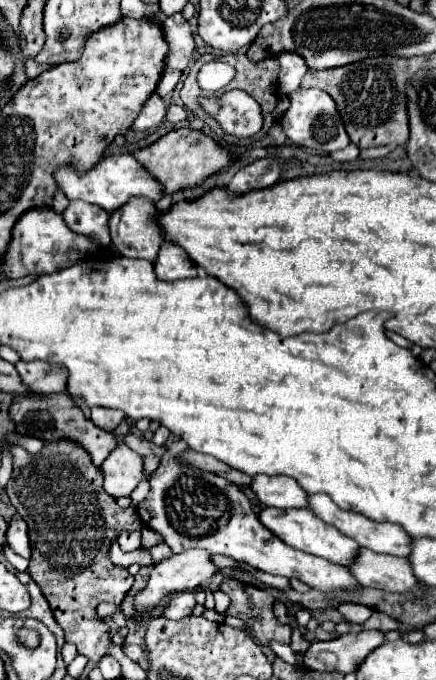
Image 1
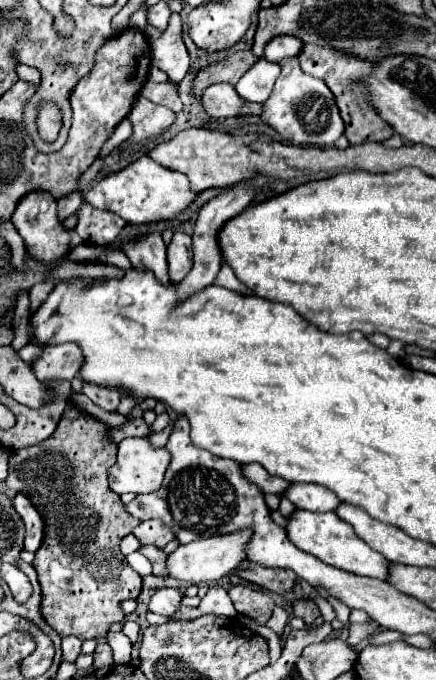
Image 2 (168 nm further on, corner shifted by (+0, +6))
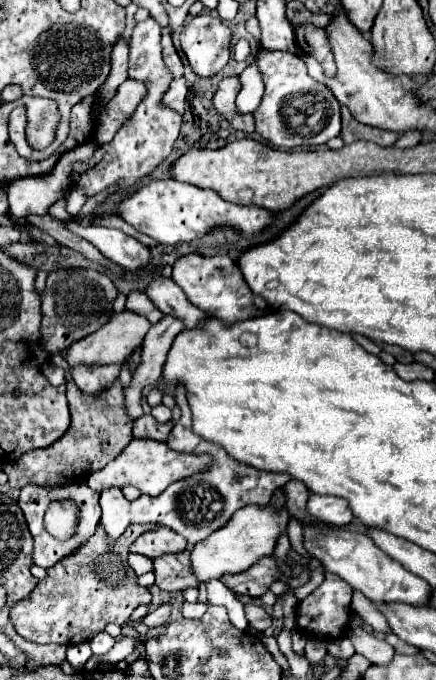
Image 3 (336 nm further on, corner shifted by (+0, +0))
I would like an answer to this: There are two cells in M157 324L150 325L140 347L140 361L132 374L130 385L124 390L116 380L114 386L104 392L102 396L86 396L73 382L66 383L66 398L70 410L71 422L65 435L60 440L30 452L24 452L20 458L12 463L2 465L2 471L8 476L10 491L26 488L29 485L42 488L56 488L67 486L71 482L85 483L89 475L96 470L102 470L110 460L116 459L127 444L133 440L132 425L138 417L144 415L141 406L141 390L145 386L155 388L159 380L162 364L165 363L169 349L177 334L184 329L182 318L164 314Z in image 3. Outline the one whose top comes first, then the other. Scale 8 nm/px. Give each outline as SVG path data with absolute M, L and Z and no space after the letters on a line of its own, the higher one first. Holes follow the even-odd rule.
M172 313L164 315L157 324L150 325L148 332L146 332L139 349L141 360L132 374L130 385L124 390L127 412L134 421L144 415L141 406L141 390L145 386L155 388L161 374L162 364L165 363L173 340L184 329L182 318L177 318Z
M119 379L102 396L86 396L73 382L66 383L66 398L70 410L71 422L60 440L30 452L24 452L12 463L2 465L2 471L8 476L10 491L26 488L29 485L42 488L67 486L71 482L85 483L89 475L102 470L110 460L116 459L127 444L133 440L132 425L125 404L124 389Z

